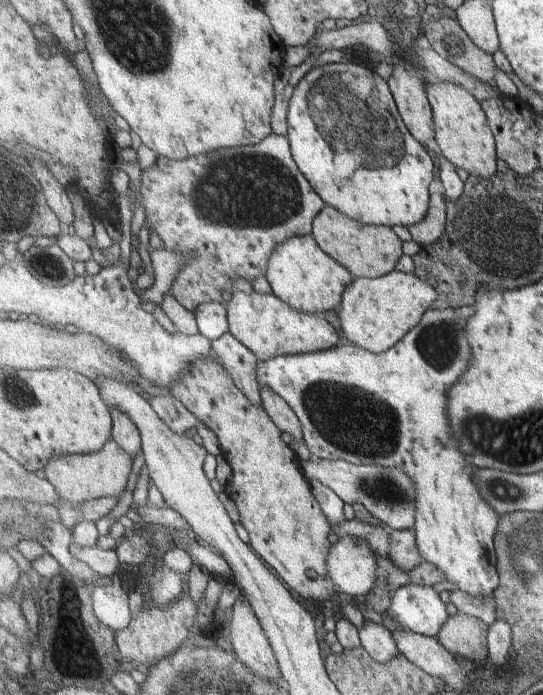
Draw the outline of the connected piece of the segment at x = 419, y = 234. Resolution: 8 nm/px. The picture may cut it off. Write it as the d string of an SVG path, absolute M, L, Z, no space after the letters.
M431 195L429 214L421 224L409 228L412 240L420 247L439 242L447 232L449 212L447 212L446 196Z

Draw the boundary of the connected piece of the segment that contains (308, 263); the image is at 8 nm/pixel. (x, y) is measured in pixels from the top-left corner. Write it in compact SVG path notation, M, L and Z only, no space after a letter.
M313 235L299 236L277 244L269 258L266 279L272 293L281 298L291 308L315 314L327 310L339 310L345 290L355 278L337 260L333 260L316 242Z

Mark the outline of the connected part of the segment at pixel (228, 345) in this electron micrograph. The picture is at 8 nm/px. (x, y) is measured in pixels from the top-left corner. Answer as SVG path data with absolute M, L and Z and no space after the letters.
M227 332L219 340L211 341L211 348L224 365L236 386L257 406L263 406L260 384L257 380L258 357Z

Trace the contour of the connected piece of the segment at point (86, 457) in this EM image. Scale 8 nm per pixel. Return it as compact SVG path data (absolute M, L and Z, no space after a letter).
M112 437L103 450L93 452L93 454L72 454L71 456L59 456L53 458L47 464L45 472L46 479L54 487L59 495L59 505L57 506L57 519L59 522L73 530L82 520L79 504L91 502L106 496L121 496L124 493L129 476L131 476L132 458L115 442Z

